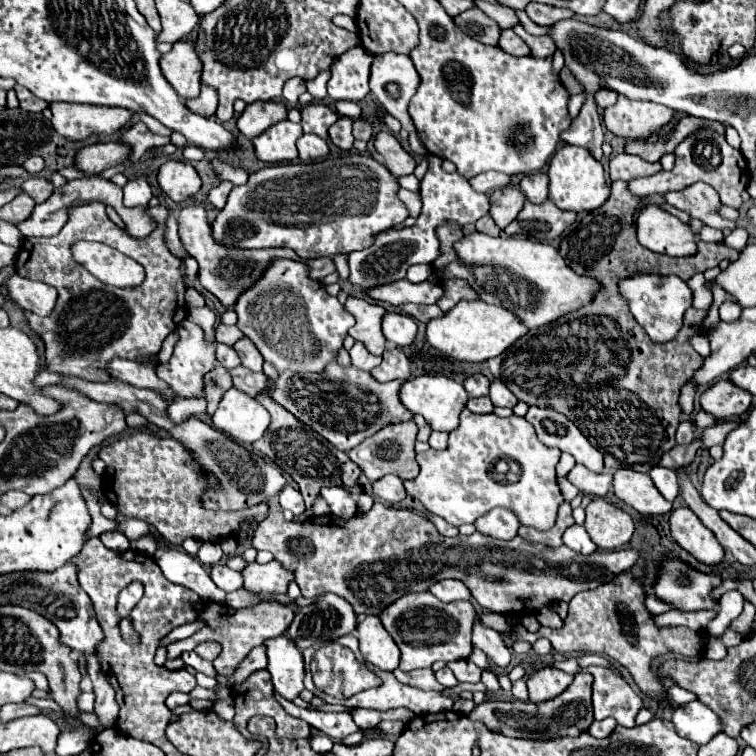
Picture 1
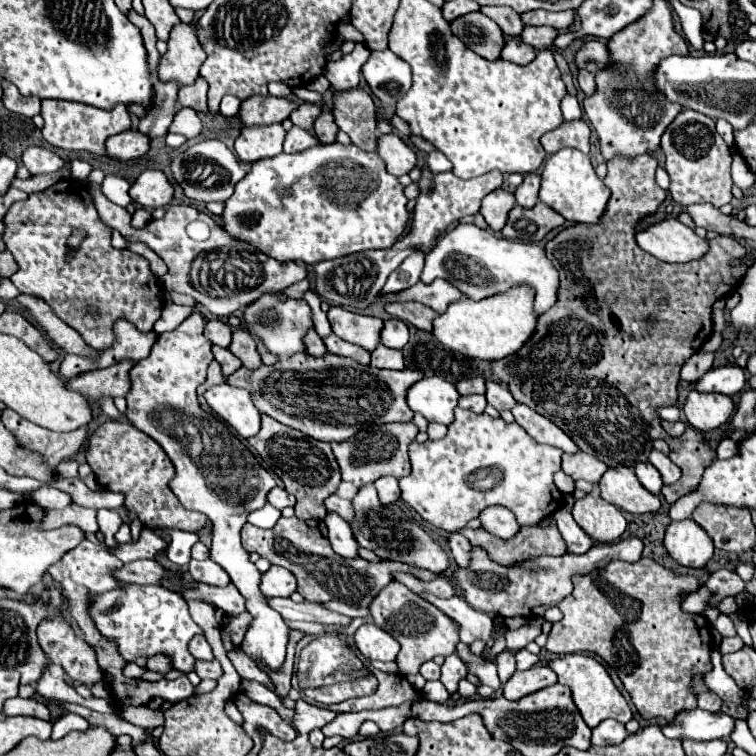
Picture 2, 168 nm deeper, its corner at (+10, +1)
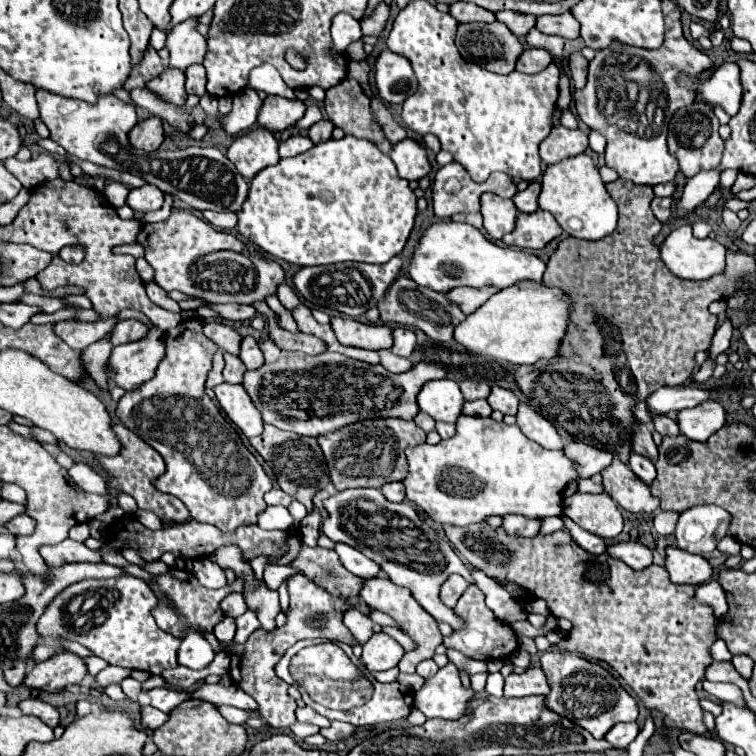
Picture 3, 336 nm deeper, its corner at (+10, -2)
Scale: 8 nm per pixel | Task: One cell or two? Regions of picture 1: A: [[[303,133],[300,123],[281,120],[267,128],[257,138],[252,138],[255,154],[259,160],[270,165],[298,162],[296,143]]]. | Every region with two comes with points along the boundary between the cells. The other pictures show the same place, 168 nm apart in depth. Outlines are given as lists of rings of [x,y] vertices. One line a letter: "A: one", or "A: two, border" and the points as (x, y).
A: one

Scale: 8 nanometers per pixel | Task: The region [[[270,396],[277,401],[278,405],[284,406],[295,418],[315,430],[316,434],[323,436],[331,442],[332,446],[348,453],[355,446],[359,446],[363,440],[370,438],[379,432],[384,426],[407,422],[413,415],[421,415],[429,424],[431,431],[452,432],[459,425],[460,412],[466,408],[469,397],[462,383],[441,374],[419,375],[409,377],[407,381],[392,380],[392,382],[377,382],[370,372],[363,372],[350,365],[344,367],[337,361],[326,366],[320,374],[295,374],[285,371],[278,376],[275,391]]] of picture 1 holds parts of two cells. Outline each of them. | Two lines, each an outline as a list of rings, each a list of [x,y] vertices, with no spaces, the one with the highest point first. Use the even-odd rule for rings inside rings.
[[[333,361],[320,374],[281,373],[270,396],[332,446],[348,453],[384,426],[413,418],[413,413],[403,406],[399,398],[402,384],[400,380],[377,382],[370,372],[358,370],[353,365],[344,367]]]
[[[441,374],[409,377],[407,381],[403,381],[399,390],[399,398],[403,406],[413,415],[423,416],[431,431],[440,432],[452,432],[457,428],[460,412],[466,408],[469,397],[462,383]]]

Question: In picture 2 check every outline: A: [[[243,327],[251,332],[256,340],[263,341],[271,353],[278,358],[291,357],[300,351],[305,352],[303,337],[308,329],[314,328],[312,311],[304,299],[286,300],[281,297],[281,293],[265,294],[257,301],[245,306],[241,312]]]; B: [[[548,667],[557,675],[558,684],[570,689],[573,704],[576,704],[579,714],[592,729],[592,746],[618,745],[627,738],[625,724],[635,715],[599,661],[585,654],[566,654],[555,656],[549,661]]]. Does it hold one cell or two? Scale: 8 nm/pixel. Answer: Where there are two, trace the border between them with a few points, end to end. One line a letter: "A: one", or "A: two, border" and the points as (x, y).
A: one
B: two, border (624, 724), (616, 719), (604, 718), (592, 729)

